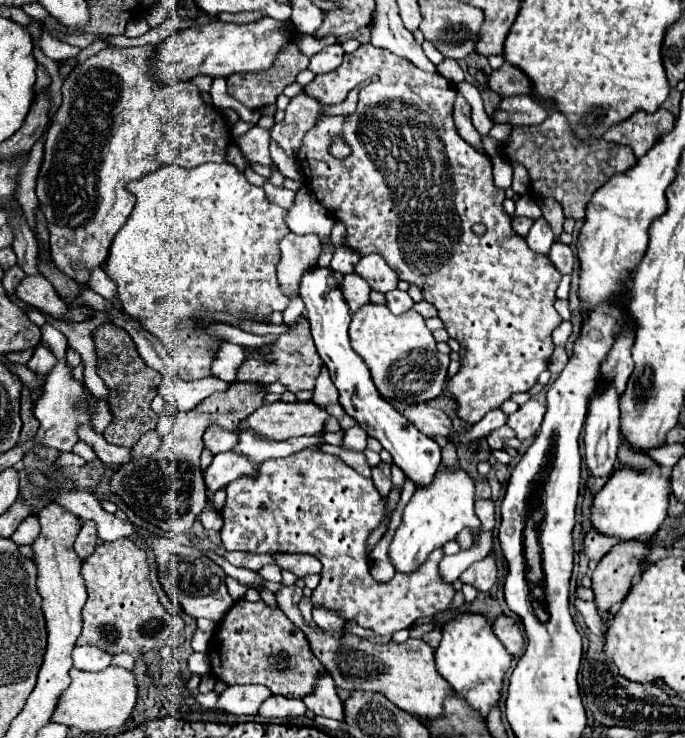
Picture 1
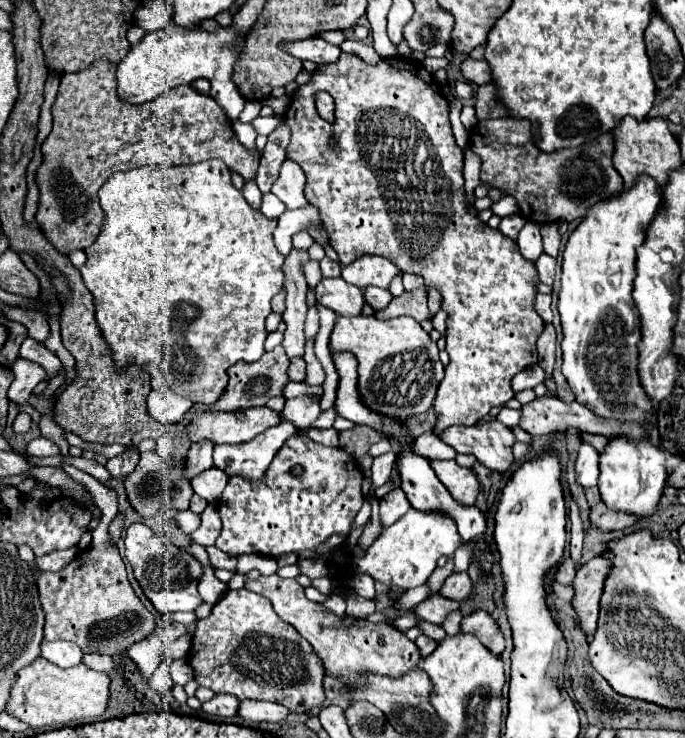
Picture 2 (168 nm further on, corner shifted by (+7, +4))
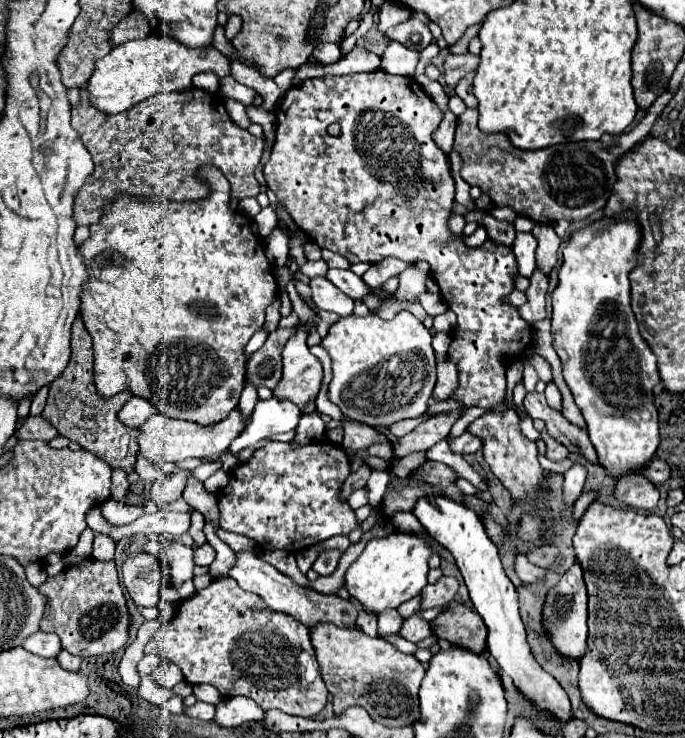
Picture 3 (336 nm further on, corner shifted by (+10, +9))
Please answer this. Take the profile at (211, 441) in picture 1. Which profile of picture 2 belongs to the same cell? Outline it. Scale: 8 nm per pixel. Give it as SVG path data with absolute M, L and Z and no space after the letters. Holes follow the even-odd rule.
M201 442L199 446L191 446L187 458L185 458L185 470L187 470L187 480L191 482L195 476L201 472L213 468L213 444L211 442Z

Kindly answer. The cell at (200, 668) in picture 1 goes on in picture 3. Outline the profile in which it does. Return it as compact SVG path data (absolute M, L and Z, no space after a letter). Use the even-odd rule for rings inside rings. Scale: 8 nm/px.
M160 663L160 665L154 669L152 675L156 677L156 681L158 681L164 689L172 689L176 683L180 683L180 681L184 679L180 667L174 665L174 663Z

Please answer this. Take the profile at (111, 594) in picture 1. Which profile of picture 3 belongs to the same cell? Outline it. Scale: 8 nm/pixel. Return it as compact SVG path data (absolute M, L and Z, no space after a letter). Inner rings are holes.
M90 557L80 565L70 565L58 575L48 577L38 589L48 597L40 629L56 633L62 639L62 649L74 655L92 657L114 653L128 643L132 621L114 561Z

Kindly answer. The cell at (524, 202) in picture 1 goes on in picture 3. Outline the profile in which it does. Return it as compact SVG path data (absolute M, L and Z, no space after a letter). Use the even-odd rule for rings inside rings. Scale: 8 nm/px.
M478 225L478 229L476 229L470 237L464 237L464 241L466 241L468 247L478 247L478 245L482 245L486 239L488 239L488 235L486 235L484 225Z

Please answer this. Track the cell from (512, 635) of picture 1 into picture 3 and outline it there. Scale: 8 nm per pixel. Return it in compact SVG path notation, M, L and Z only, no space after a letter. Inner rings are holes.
M456 603L448 611L442 611L432 621L432 631L436 637L448 639L454 645L472 649L476 653L486 651L486 625L482 617L466 605Z

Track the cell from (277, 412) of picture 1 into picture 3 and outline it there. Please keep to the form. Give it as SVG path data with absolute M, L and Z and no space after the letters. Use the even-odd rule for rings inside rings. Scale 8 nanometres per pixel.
M238 407L232 409L232 413L226 419L222 419L220 423L214 423L214 425L198 425L194 421L174 419L174 417L156 413L140 427L140 431L142 431L142 435L138 439L140 453L144 453L150 461L158 461L158 463L166 463L166 461L180 463L190 457L218 455L218 453L224 453L228 449L228 445L244 431L244 425L246 425L246 421Z

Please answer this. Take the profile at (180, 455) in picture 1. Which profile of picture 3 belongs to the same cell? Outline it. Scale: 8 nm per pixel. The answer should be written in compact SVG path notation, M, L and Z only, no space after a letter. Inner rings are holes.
M276 329L270 333L266 343L250 355L246 363L246 383L252 383L254 387L268 387L276 389L282 377L282 361L280 353L284 347L284 341L292 335L292 329Z

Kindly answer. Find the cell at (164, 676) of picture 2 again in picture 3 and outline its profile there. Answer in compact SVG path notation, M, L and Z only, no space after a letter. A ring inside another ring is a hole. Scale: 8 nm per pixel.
M152 675L142 677L138 693L140 693L142 699L146 699L146 701L150 701L154 705L160 705L160 707L164 707L164 703L170 699L170 693L164 687L160 687Z

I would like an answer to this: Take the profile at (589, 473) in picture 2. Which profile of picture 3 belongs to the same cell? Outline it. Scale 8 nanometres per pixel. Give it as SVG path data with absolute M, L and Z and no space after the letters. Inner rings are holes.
M574 463L566 473L564 473L564 501L572 503L574 499L580 497L582 487L586 483L588 469L582 463Z

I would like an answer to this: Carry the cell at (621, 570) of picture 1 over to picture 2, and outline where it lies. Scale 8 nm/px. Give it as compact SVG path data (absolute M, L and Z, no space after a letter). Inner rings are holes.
M595 556L593 560L577 568L575 580L571 584L575 590L571 606L575 608L579 626L585 632L589 642L597 628L599 598L601 598L603 582L605 582L605 576L609 574L609 568L611 568L611 560L607 556Z

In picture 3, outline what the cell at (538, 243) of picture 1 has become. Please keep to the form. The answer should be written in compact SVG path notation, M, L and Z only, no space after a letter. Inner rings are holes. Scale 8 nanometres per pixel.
M516 233L516 241L512 245L512 251L514 251L516 261L518 261L518 271L524 277L530 277L534 267L536 267L536 261L534 261L536 245L538 243L536 243L532 233Z

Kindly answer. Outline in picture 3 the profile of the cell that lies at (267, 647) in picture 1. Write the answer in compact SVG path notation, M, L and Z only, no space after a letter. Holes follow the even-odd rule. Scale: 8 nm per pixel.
M232 577L214 579L204 591L182 601L176 617L162 625L144 651L160 655L166 663L176 663L182 669L184 679L192 685L210 683L222 693L222 697L246 695L262 705L262 709L280 709L288 715L314 717L326 705L328 689L320 677L306 625L300 625L296 619L284 613L270 611L262 597L244 591Z

